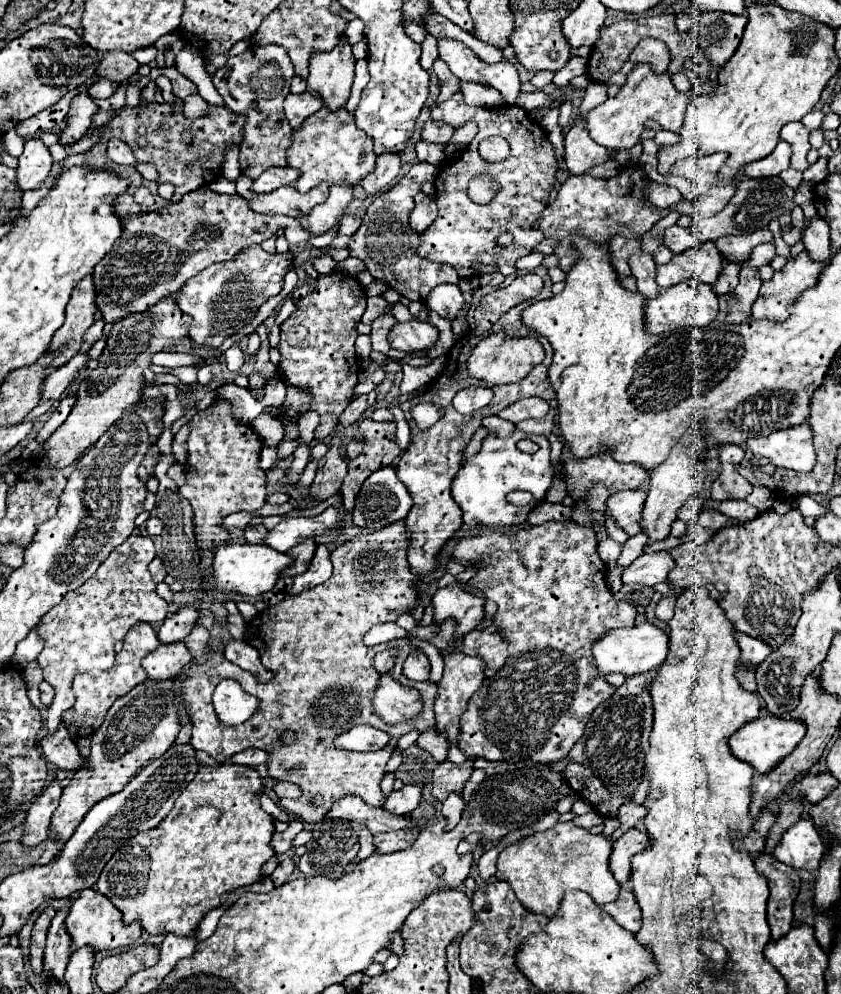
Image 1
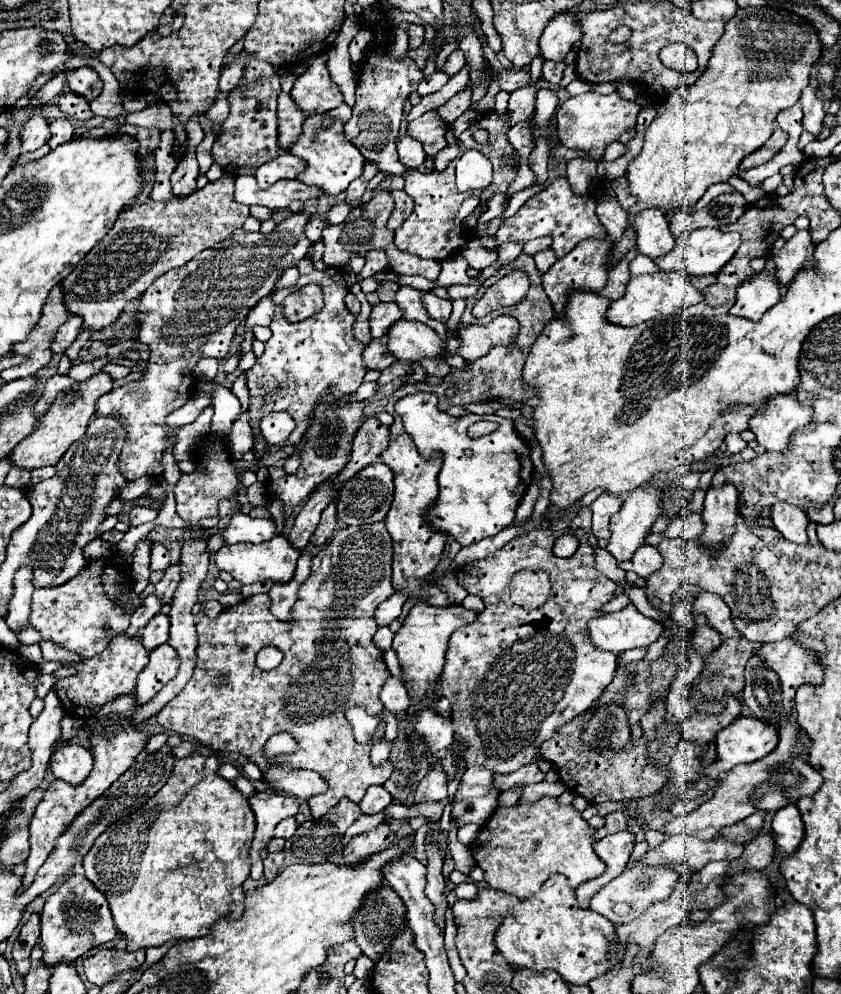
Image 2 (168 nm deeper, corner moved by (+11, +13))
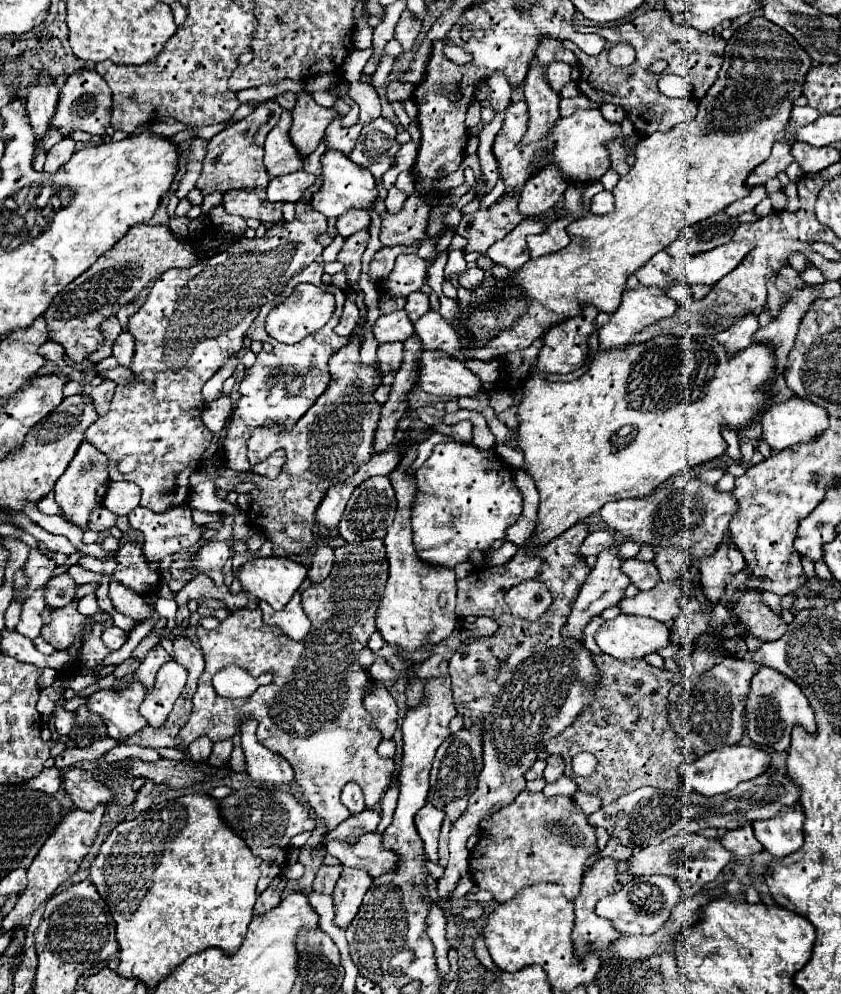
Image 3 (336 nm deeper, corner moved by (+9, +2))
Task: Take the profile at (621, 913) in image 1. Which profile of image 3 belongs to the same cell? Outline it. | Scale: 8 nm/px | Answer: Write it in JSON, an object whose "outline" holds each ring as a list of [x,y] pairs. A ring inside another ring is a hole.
{"outline":[[[637,876],[625,884],[619,892],[601,898],[595,906],[595,914],[611,920],[613,928],[623,934],[651,934],[663,922],[669,920],[673,908],[681,900],[681,886],[669,876]]]}

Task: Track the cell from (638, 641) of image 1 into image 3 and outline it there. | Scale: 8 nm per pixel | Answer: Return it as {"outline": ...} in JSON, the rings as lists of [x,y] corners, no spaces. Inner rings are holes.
{"outline":[[[619,614],[597,630],[595,640],[603,654],[617,660],[635,660],[665,648],[669,644],[669,634],[671,632],[663,622]]]}

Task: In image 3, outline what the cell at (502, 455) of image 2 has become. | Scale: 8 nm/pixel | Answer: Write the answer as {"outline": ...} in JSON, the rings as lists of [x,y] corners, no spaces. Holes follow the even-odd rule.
{"outline":[[[471,442],[437,444],[415,478],[421,492],[413,502],[413,544],[429,564],[455,568],[467,562],[471,552],[485,552],[495,540],[505,538],[507,528],[521,516],[523,500],[513,472],[493,448],[477,448]]]}

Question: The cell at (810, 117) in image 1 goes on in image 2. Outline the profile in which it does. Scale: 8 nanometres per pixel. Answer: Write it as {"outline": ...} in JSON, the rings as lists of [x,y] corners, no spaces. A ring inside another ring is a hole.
{"outline":[[[805,87],[801,93],[801,105],[803,105],[803,129],[811,135],[819,135],[823,129],[823,117],[825,117],[825,105],[817,97],[817,93],[811,87]]]}

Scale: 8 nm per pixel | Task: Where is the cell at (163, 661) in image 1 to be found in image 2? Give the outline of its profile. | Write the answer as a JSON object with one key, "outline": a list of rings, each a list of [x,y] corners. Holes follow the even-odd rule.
{"outline":[[[165,643],[153,649],[149,653],[149,665],[137,677],[137,689],[135,689],[137,705],[151,701],[167,685],[167,681],[177,675],[177,669],[179,669],[179,657],[173,647]]]}

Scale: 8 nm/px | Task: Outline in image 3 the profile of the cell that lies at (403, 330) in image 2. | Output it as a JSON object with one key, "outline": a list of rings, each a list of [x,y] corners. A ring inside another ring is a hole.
{"outline":[[[421,350],[417,386],[437,396],[473,396],[481,390],[479,378],[443,350]]]}

